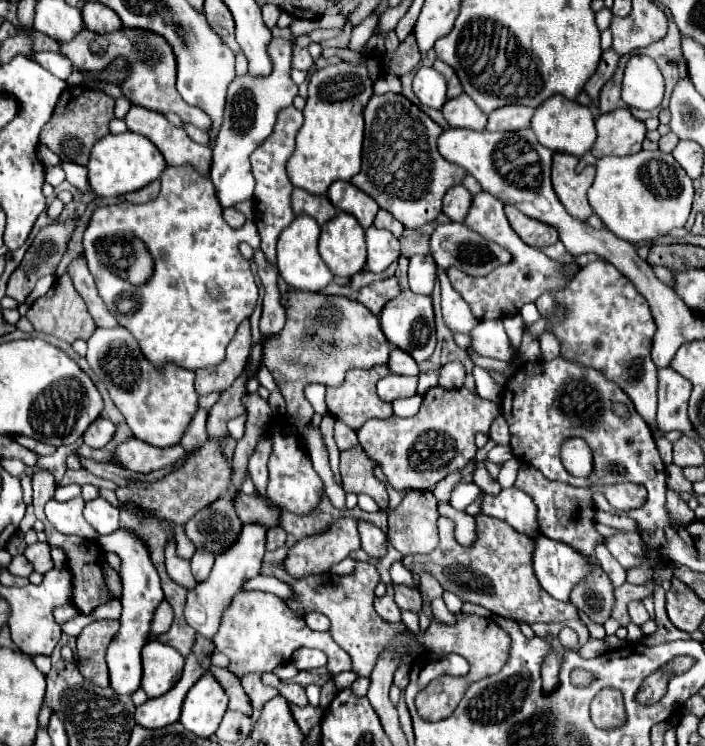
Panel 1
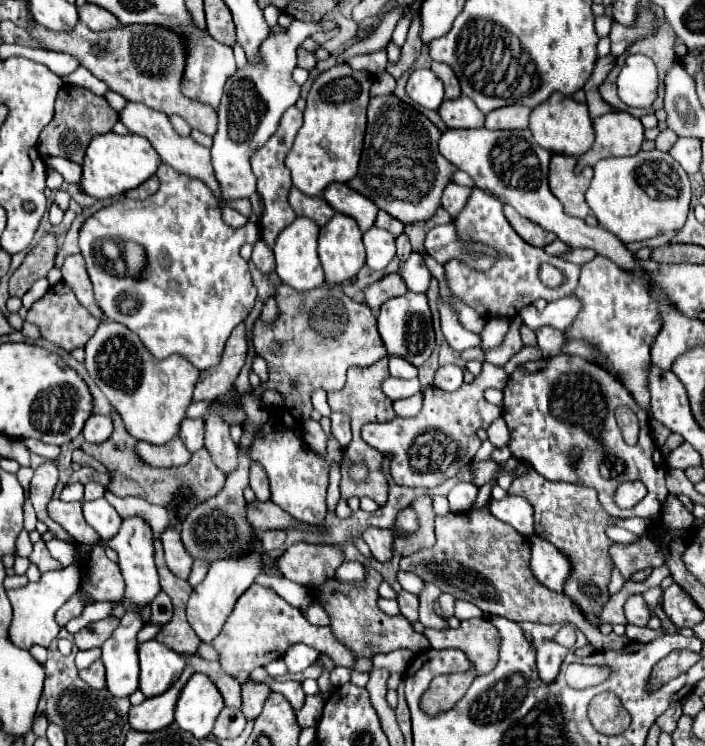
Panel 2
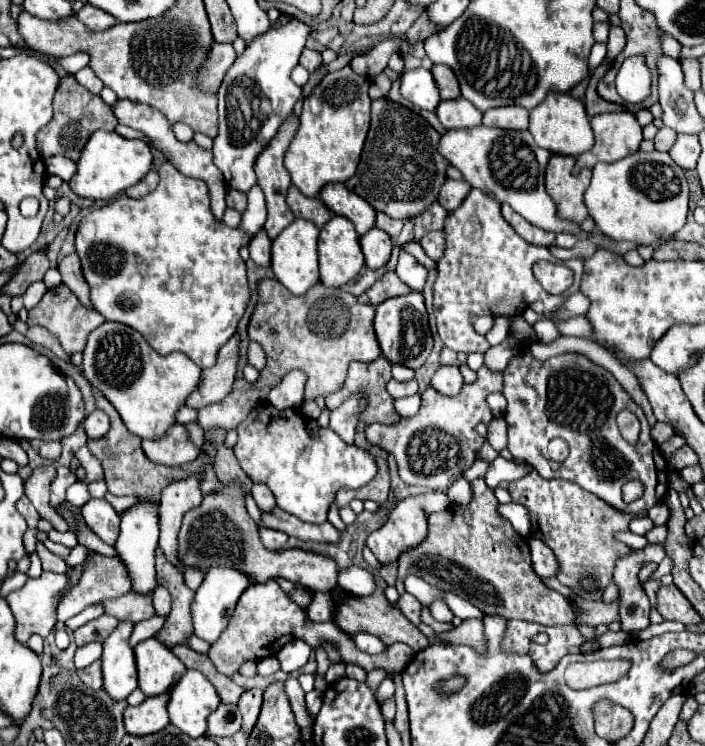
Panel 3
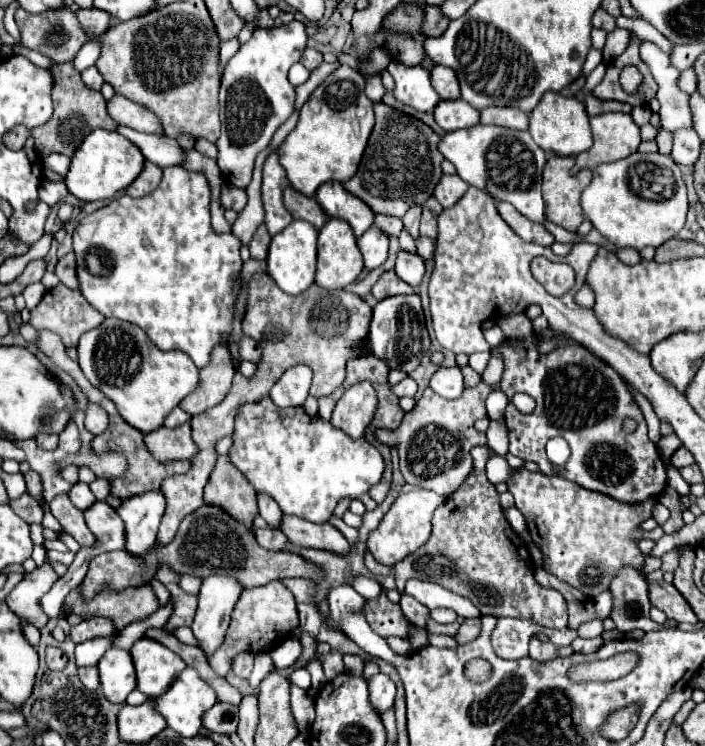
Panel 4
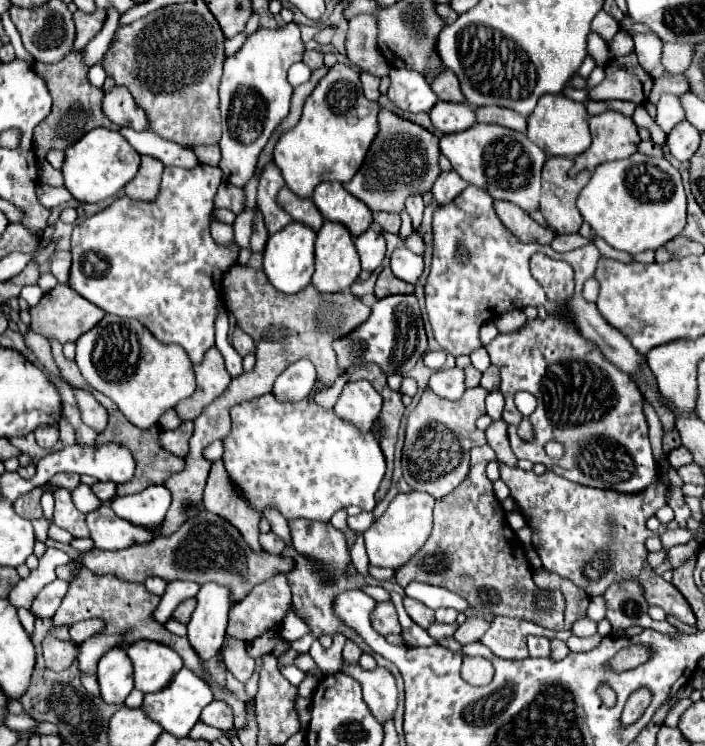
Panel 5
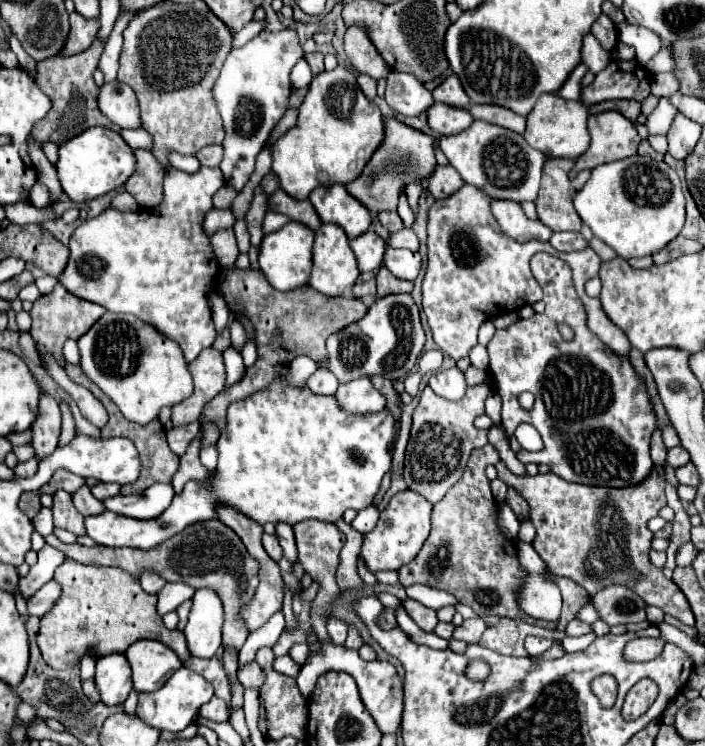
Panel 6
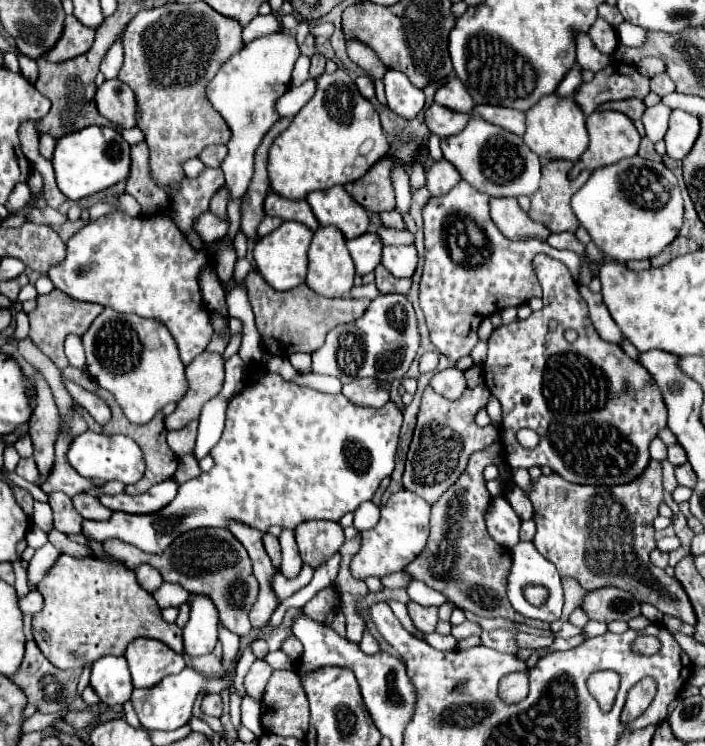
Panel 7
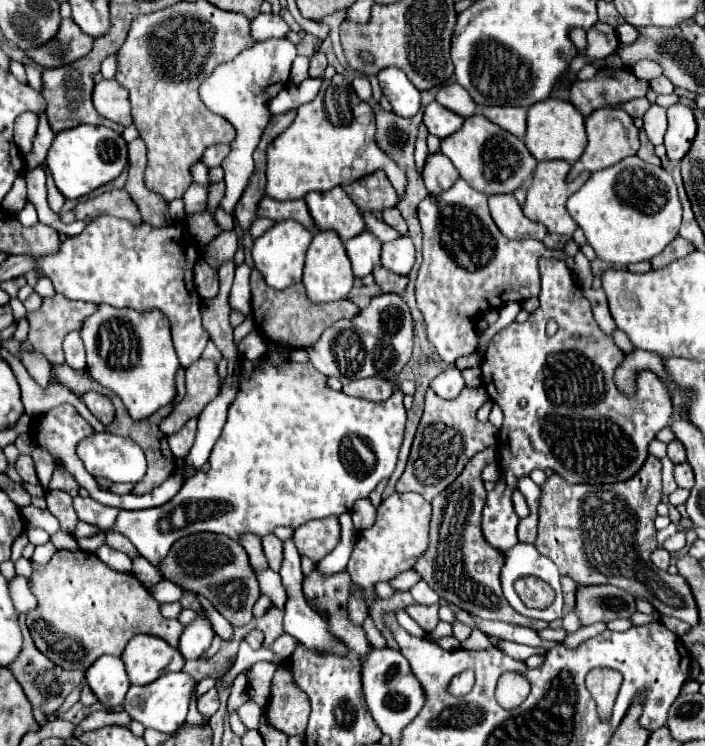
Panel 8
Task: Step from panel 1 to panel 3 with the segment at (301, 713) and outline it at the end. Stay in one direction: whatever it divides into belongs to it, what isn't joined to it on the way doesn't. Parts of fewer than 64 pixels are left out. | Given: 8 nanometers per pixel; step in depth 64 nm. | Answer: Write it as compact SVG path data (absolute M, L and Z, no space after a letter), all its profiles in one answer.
M312 690L305 695L306 704L308 704L308 712L310 716L316 716L322 706L323 692L319 690Z

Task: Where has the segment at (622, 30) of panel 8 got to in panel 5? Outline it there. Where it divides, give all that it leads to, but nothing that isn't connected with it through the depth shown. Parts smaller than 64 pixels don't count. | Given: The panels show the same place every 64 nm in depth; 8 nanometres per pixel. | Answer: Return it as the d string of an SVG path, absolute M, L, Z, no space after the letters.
M622 28L626 34L632 36L634 40L634 46L636 46L636 56L638 56L638 62L644 66L644 70L658 78L662 74L666 74L666 70L662 68L660 64L660 54L662 54L662 40L652 34L652 32L644 32L644 34L636 34L636 32L630 32L626 28Z

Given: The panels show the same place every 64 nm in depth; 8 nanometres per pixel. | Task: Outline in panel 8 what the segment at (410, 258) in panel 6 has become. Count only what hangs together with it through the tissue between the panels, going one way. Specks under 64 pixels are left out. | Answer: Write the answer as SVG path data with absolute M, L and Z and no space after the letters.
M402 236L402 238L396 238L392 242L382 244L382 266L396 272L396 274L408 276L408 272L414 266L412 240L408 236Z

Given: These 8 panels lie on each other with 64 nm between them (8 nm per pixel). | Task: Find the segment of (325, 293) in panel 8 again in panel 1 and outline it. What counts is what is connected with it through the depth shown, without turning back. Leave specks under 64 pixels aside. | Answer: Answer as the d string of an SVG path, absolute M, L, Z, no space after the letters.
M338 212L322 226L318 250L334 278L352 278L366 266L364 228L352 214Z

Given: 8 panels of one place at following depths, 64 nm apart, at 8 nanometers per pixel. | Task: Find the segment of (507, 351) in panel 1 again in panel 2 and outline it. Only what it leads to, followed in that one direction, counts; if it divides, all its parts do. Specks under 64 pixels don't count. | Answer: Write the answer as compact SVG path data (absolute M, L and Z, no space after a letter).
M491 317L486 324L486 328L482 330L480 338L482 338L482 350L490 350L500 346L503 342L505 335L509 330L509 320L500 317Z

